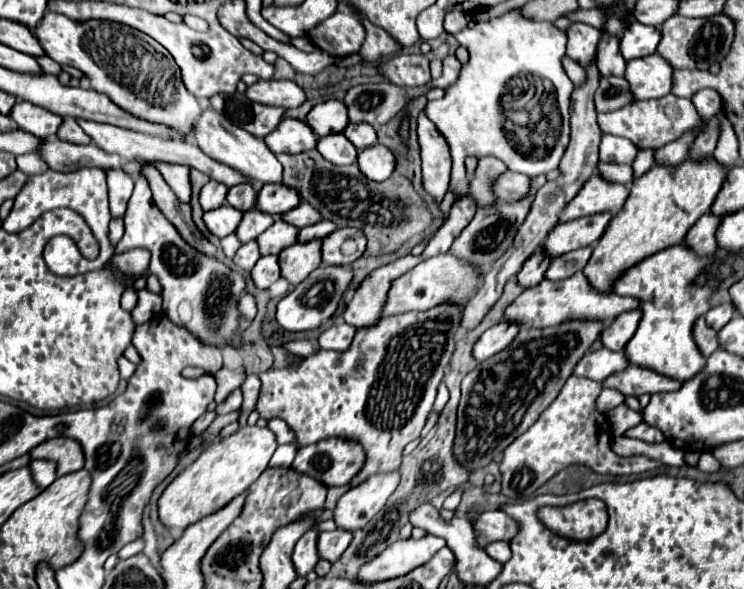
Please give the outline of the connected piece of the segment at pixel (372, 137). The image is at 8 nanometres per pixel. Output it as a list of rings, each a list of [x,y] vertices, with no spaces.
[[[350,123],[344,131],[344,135],[356,145],[356,149],[366,149],[378,143],[376,129],[370,123]]]

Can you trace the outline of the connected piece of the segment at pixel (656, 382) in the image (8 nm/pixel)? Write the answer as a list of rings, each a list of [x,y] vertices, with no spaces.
[[[630,365],[630,369],[608,377],[602,385],[620,389],[624,395],[642,395],[642,393],[678,391],[682,383],[678,379],[670,379],[660,373],[654,373],[652,369]]]

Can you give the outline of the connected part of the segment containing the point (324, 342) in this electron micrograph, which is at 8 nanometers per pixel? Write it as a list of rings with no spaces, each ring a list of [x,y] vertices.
[[[336,323],[336,325],[328,327],[320,335],[318,343],[320,343],[322,349],[330,349],[330,351],[340,351],[342,353],[342,351],[346,351],[352,345],[354,335],[356,335],[354,327],[350,327],[346,323]]]

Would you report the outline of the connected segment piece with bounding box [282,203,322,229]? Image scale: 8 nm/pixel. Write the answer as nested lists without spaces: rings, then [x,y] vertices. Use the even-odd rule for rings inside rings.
[[[302,203],[302,205],[298,205],[296,209],[292,209],[290,213],[284,213],[282,219],[284,219],[284,221],[290,221],[292,225],[298,225],[298,229],[302,229],[302,227],[314,225],[316,221],[322,221],[322,215],[320,215],[318,209],[314,209],[312,205]]]

